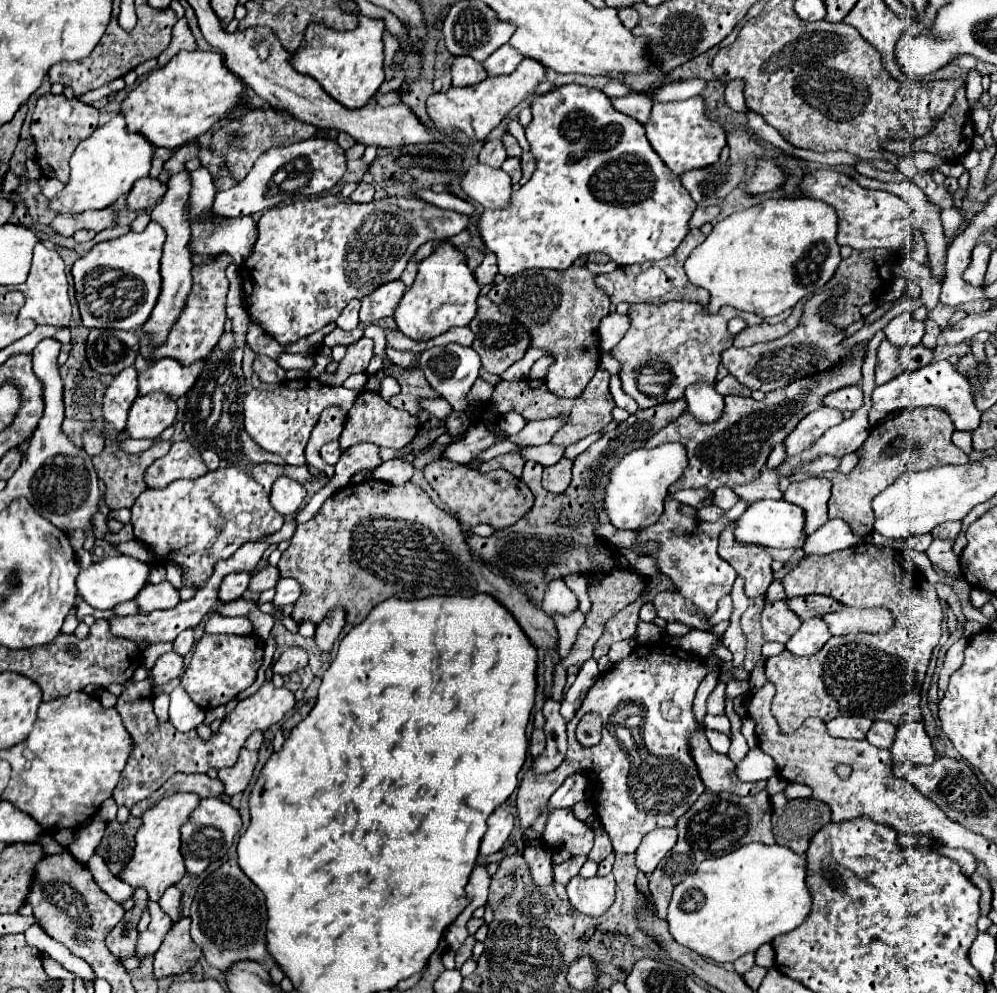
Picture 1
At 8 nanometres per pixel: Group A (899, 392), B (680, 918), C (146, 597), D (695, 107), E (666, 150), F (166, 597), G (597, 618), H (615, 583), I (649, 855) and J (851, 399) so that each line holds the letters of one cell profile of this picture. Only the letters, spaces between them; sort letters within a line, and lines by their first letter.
A
B
C F
D E
G H
I
J

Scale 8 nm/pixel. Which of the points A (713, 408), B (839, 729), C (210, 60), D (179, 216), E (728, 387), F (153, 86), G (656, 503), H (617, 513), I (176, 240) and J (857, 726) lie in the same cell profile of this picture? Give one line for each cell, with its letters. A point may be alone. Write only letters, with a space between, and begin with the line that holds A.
A
B J
C F
D I
E
G H

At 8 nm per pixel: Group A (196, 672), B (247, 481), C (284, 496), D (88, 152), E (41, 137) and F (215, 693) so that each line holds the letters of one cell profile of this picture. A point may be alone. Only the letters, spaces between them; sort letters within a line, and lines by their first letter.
A F
B
C
D
E

